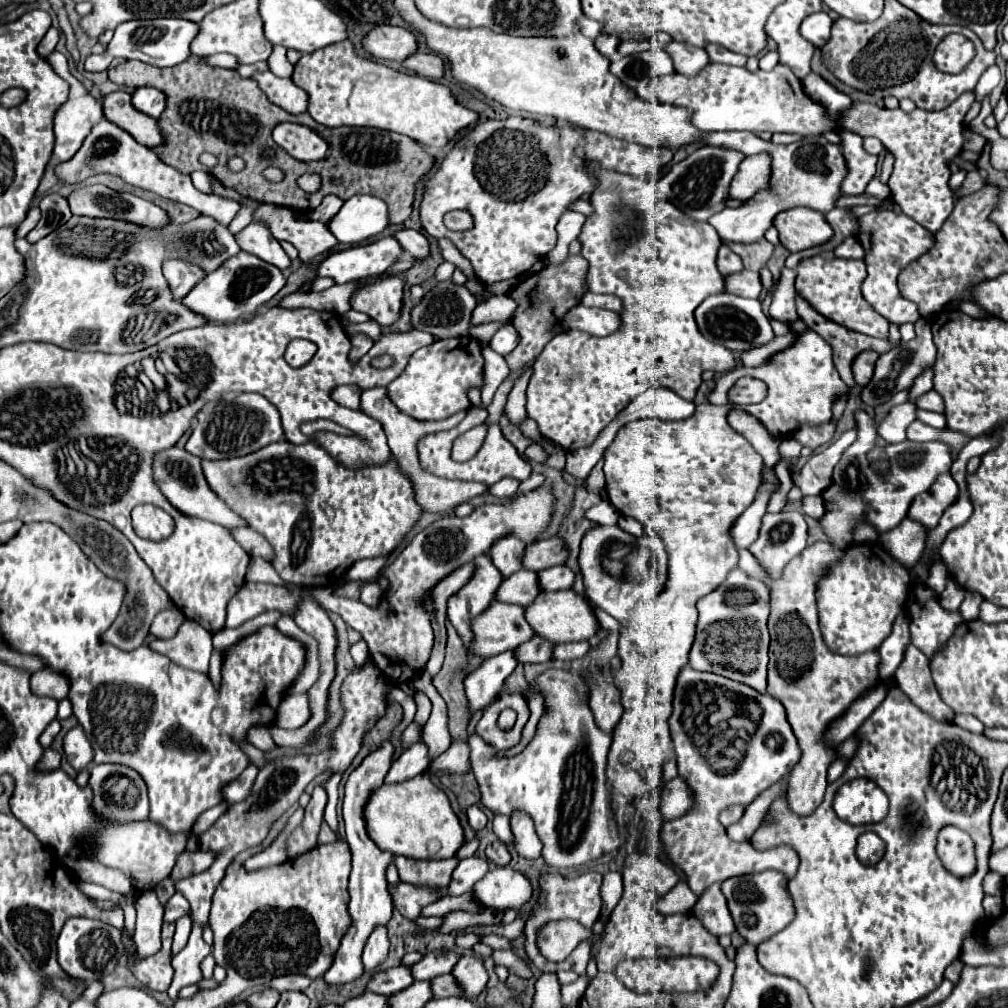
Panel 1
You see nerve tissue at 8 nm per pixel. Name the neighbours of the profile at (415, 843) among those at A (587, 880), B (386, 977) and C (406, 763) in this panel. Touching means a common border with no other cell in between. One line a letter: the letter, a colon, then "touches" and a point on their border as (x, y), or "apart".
A: apart
B: apart
C: touches (406, 780)

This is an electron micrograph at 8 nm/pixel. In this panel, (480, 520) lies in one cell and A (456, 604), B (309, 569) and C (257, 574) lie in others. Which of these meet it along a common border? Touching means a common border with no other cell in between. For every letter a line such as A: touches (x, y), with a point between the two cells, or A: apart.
A: touches (479, 556)
B: touches (308, 586)
C: touches (264, 582)

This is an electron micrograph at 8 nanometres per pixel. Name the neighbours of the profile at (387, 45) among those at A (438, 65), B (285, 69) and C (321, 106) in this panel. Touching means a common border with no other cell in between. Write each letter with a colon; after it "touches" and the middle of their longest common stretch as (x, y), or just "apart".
A: touches (408, 57)
B: apart
C: touches (379, 60)

